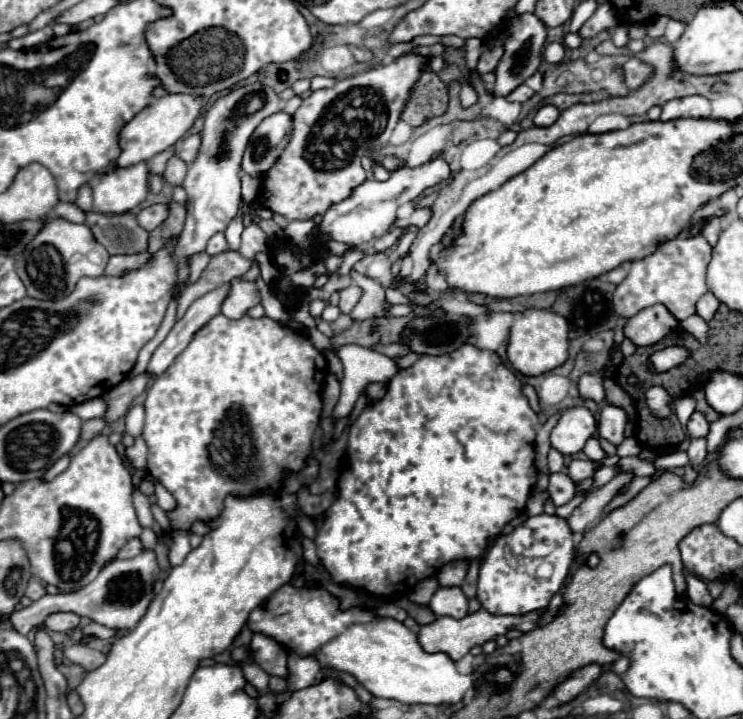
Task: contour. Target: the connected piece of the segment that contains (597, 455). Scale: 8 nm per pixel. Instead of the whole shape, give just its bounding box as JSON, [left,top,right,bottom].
[584,436,606,460]

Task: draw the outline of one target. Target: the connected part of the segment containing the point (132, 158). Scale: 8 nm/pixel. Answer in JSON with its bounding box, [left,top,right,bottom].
[114,94,202,168]

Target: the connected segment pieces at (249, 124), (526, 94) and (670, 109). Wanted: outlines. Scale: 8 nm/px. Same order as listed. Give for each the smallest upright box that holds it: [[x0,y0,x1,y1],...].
[[176,82,280,282],[506,84,534,102],[660,96,712,120]]

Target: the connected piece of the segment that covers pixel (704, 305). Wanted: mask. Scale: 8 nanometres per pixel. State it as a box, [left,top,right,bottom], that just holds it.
[696,292,720,320]

